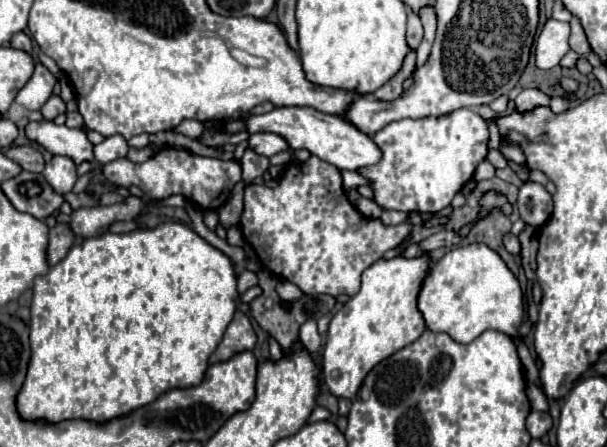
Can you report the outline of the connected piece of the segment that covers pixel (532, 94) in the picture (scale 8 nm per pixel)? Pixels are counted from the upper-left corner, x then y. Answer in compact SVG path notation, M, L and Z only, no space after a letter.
M525 88L515 98L515 108L525 112L525 110L531 110L531 108L535 108L539 104L549 104L549 102L551 102L551 96L547 96L543 90L539 90L539 88Z

